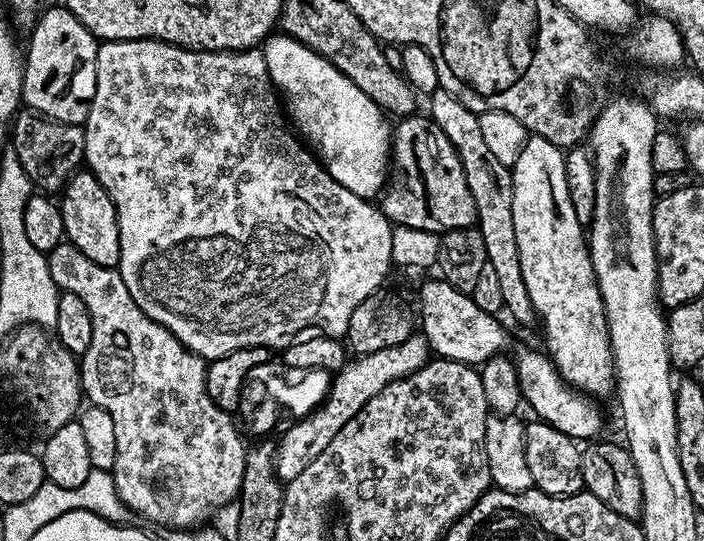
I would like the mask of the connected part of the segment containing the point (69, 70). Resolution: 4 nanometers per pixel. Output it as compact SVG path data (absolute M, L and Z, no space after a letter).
M66 6L46 8L31 29L22 60L22 100L31 111L60 124L83 125L94 98L98 40Z

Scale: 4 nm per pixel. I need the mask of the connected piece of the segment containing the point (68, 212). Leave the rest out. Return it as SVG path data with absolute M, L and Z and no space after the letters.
M87 170L76 171L64 185L58 207L64 219L64 235L71 244L82 250L82 254L86 254L90 262L98 262L98 266L116 268L120 263L116 207L96 175Z

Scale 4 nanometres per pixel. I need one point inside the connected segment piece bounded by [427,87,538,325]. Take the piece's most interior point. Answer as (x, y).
(491, 183)

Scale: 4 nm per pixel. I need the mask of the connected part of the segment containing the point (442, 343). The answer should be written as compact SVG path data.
M443 278L428 280L420 288L418 328L428 340L429 349L437 357L457 360L463 364L481 366L492 356L499 356L504 349L504 328L493 313L482 310L471 295L450 286Z

